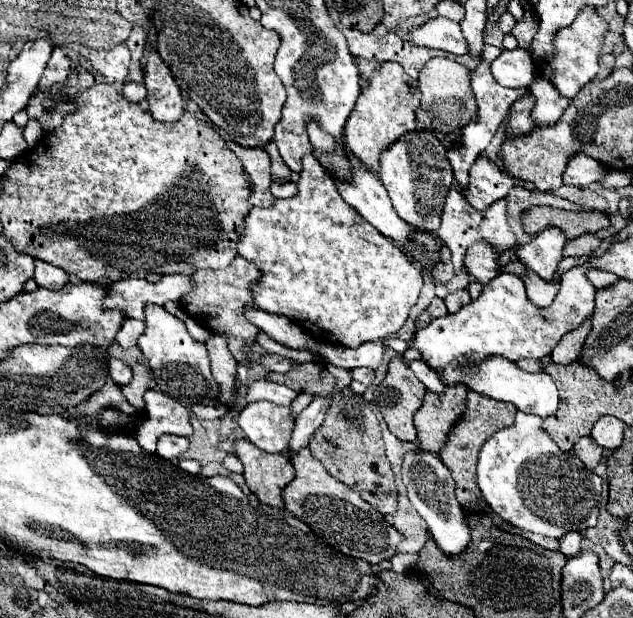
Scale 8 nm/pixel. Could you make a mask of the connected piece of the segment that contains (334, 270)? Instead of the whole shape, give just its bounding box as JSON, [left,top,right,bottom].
[237,154,423,348]

